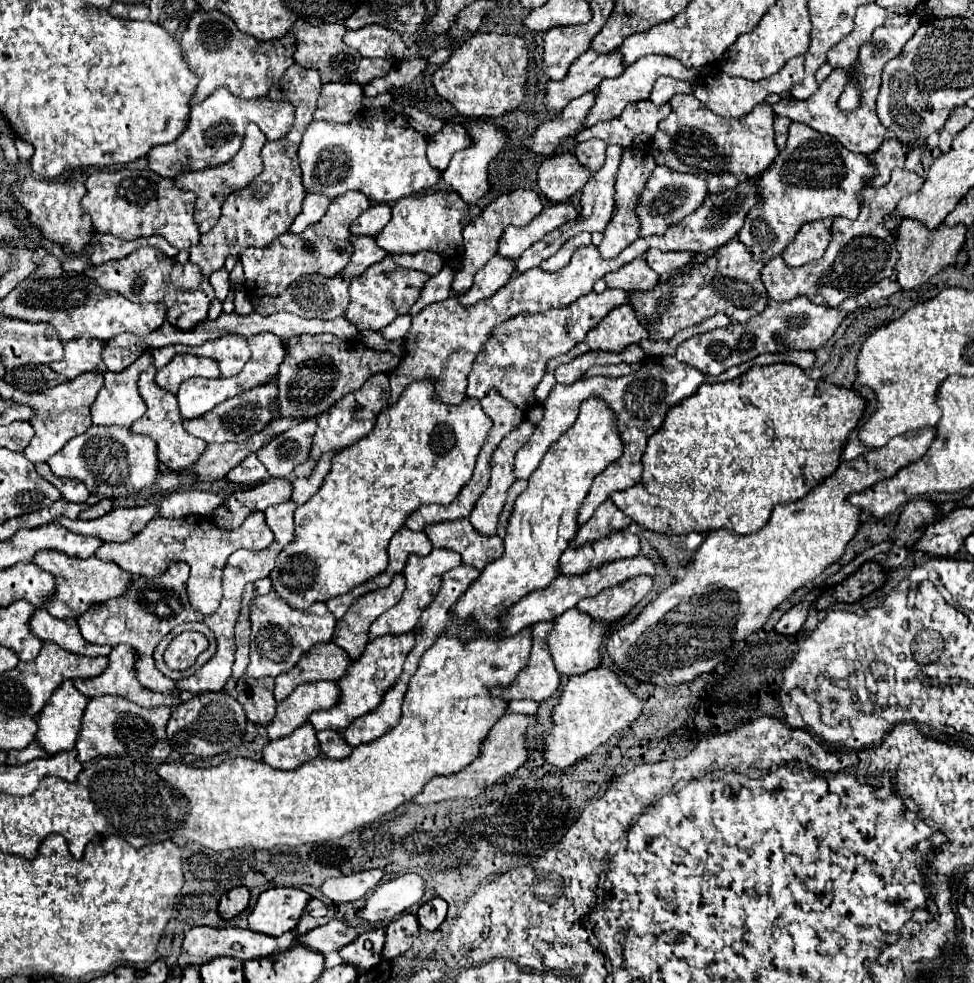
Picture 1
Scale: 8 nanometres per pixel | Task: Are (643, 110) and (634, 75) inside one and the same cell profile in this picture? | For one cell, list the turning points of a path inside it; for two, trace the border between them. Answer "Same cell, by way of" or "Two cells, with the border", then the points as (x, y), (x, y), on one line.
Two cells, with the border (583, 129), (593, 127), (599, 122), (618, 118), (618, 115), (622, 114), (628, 103), (649, 98)

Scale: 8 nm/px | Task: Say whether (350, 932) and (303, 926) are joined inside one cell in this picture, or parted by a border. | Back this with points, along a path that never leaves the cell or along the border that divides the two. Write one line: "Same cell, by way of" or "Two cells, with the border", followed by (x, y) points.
Two cells, with the border (297, 936), (305, 935), (308, 931), (316, 929), (316, 927), (326, 925), (326, 923), (329, 923), (333, 918), (337, 916)

